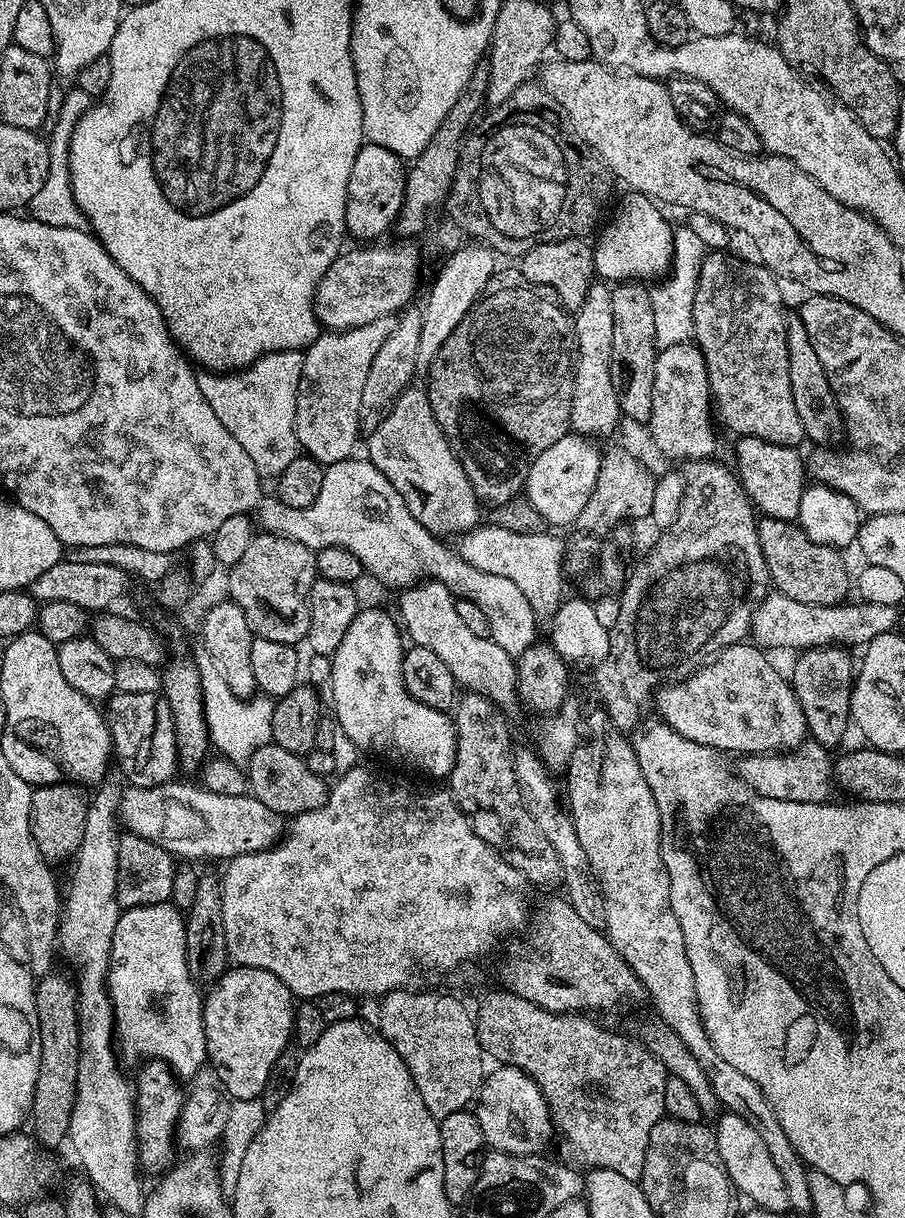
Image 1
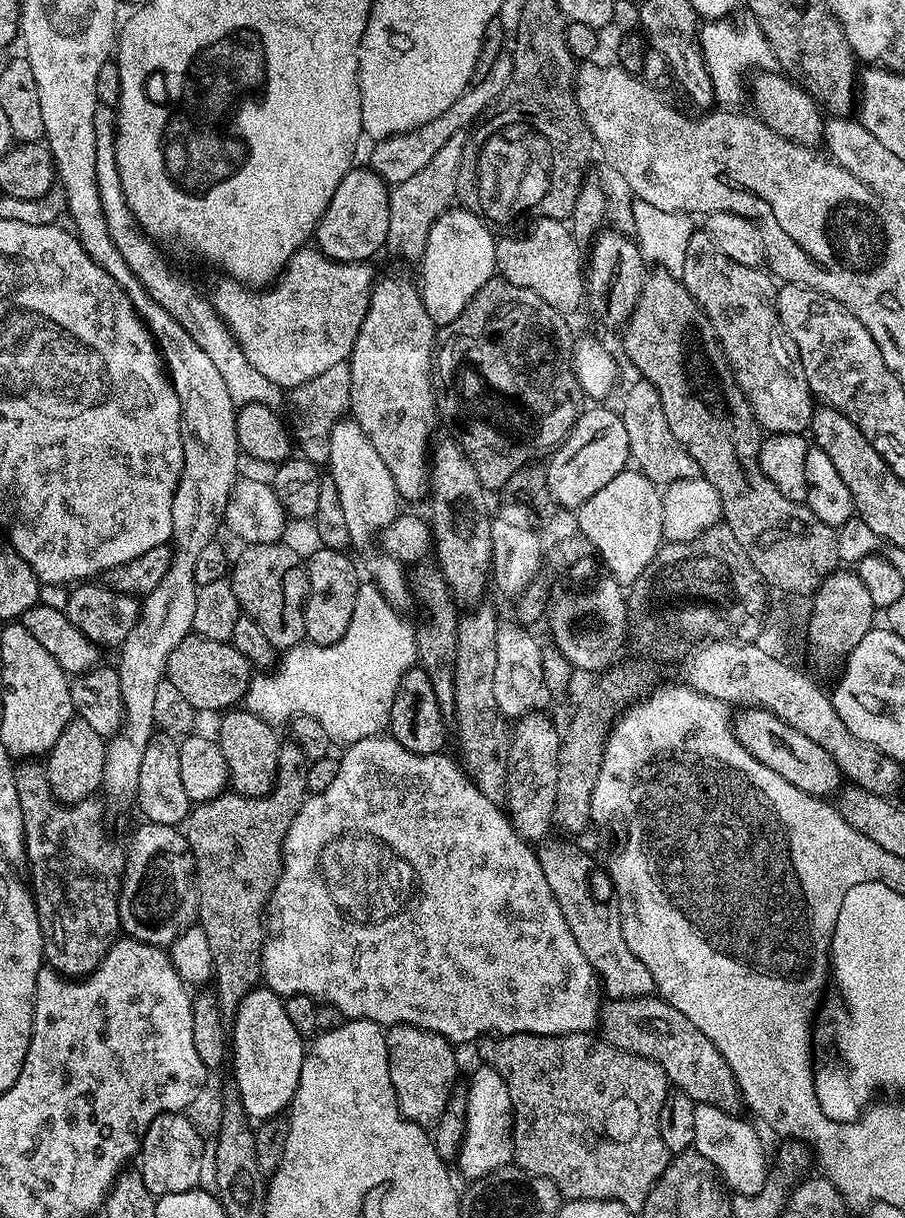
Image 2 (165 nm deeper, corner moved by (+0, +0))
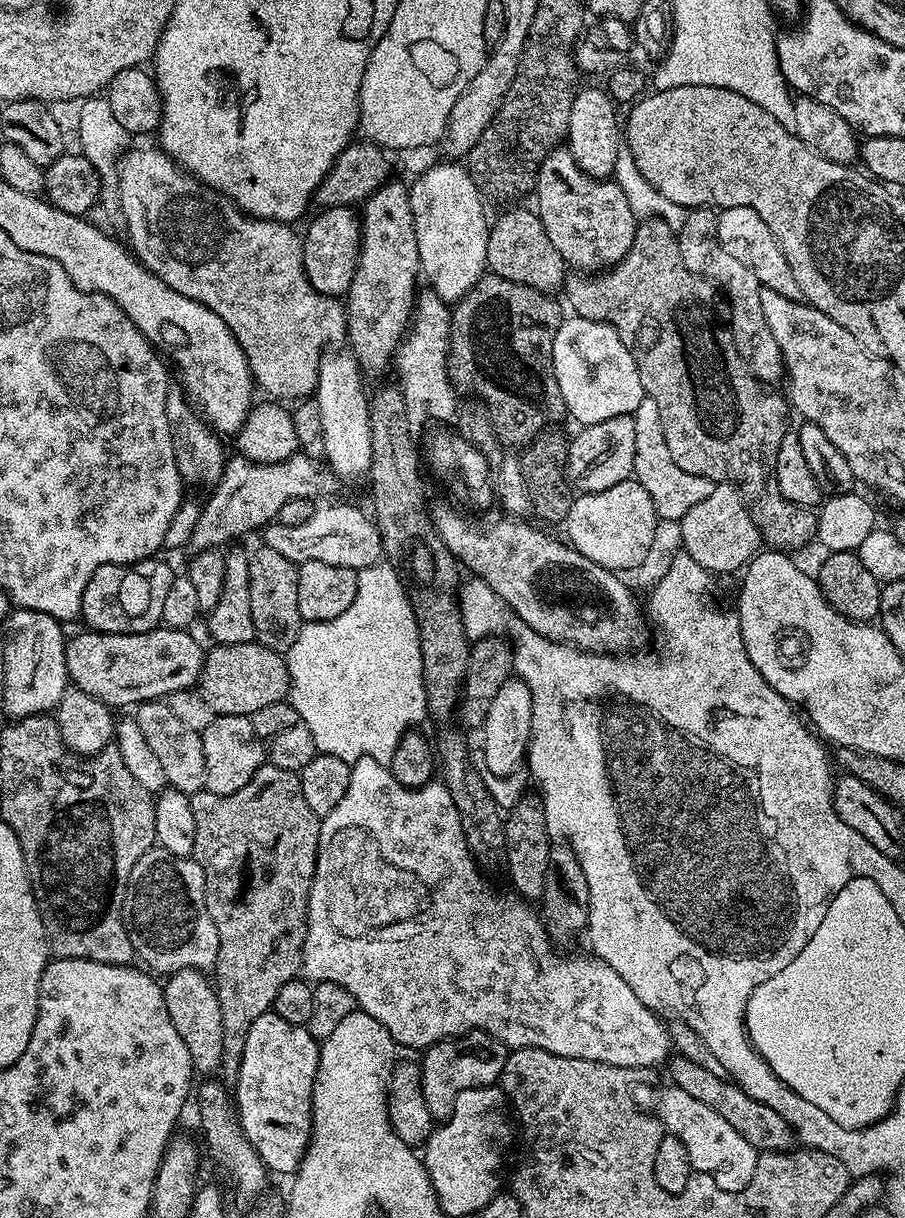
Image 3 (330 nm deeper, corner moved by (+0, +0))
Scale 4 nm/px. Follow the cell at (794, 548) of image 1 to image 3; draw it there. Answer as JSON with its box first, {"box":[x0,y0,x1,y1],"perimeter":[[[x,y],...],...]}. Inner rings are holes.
{"box":[562,220,817,550],"perimeter":[[[645,220],[637,223],[634,246],[630,246],[630,250],[624,260],[620,260],[603,274],[569,275],[564,281],[562,296],[566,304],[566,299],[568,299],[568,304],[572,307],[571,311],[575,315],[582,318],[590,318],[594,322],[609,324],[614,326],[614,330],[618,330],[618,338],[622,338],[622,342],[626,342],[626,350],[630,350],[630,354],[638,366],[638,374],[642,378],[642,386],[645,393],[652,396],[654,402],[658,402],[658,414],[662,414],[662,434],[666,434],[666,446],[670,446],[670,458],[674,458],[674,462],[678,466],[688,469],[689,472],[694,473],[696,476],[704,476],[707,480],[713,482],[735,482],[743,495],[750,514],[754,518],[754,522],[760,530],[761,541],[769,549],[793,550],[792,548],[804,548],[808,543],[813,543],[816,535],[817,513],[811,508],[804,508],[801,504],[790,502],[782,495],[778,490],[778,478],[773,468],[778,458],[778,446],[782,446],[782,438],[790,431],[790,424],[788,424],[789,401],[781,393],[780,397],[776,390],[769,390],[765,385],[761,384],[756,379],[756,375],[748,369],[748,364],[740,357],[740,352],[736,348],[729,325],[727,323],[720,324],[720,316],[716,313],[715,306],[712,305],[716,300],[716,292],[718,296],[717,285],[713,284],[712,281],[686,270],[686,262],[682,262],[680,241],[677,233],[670,226],[666,226],[666,222]]]}

